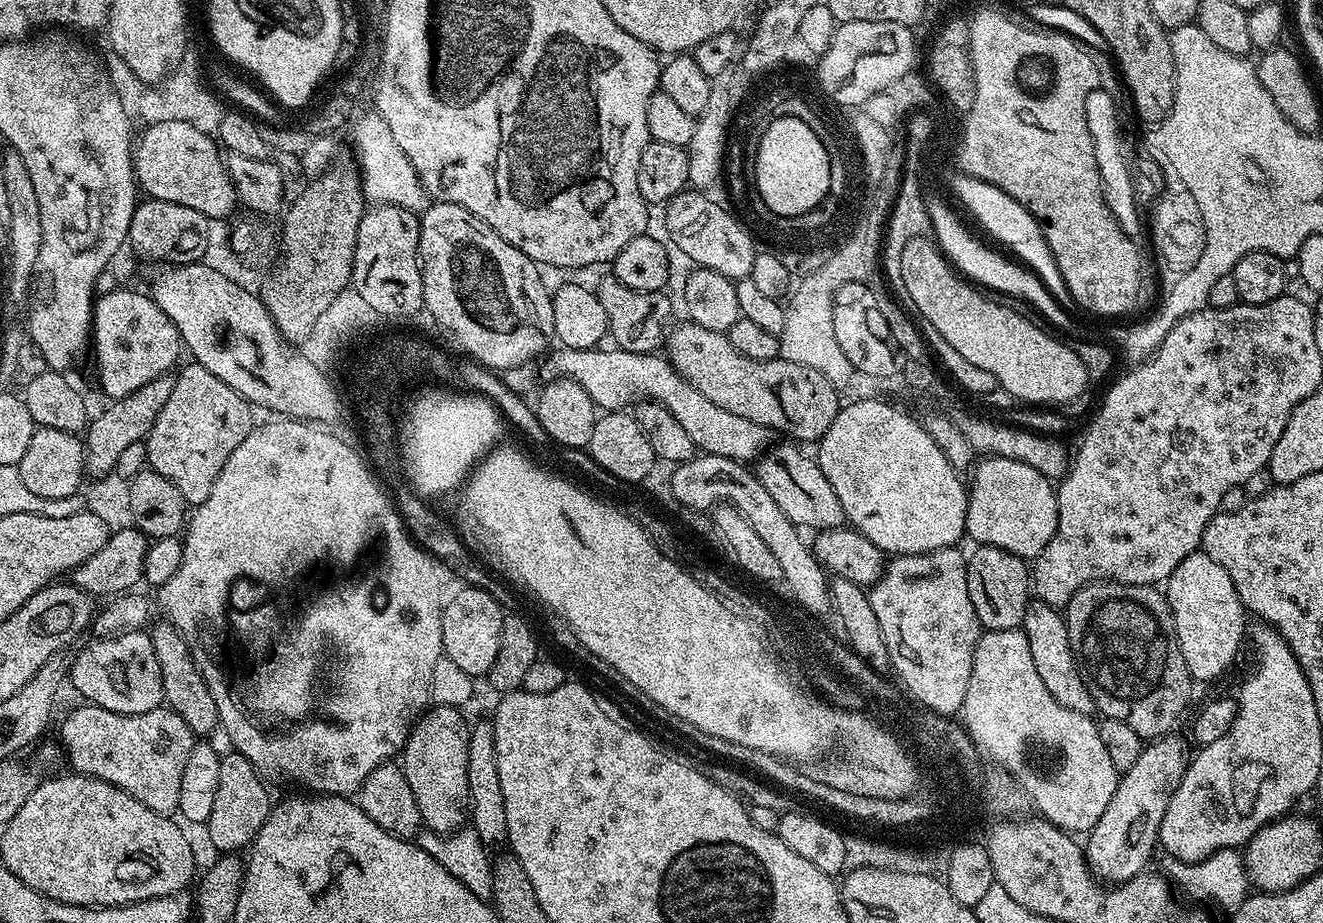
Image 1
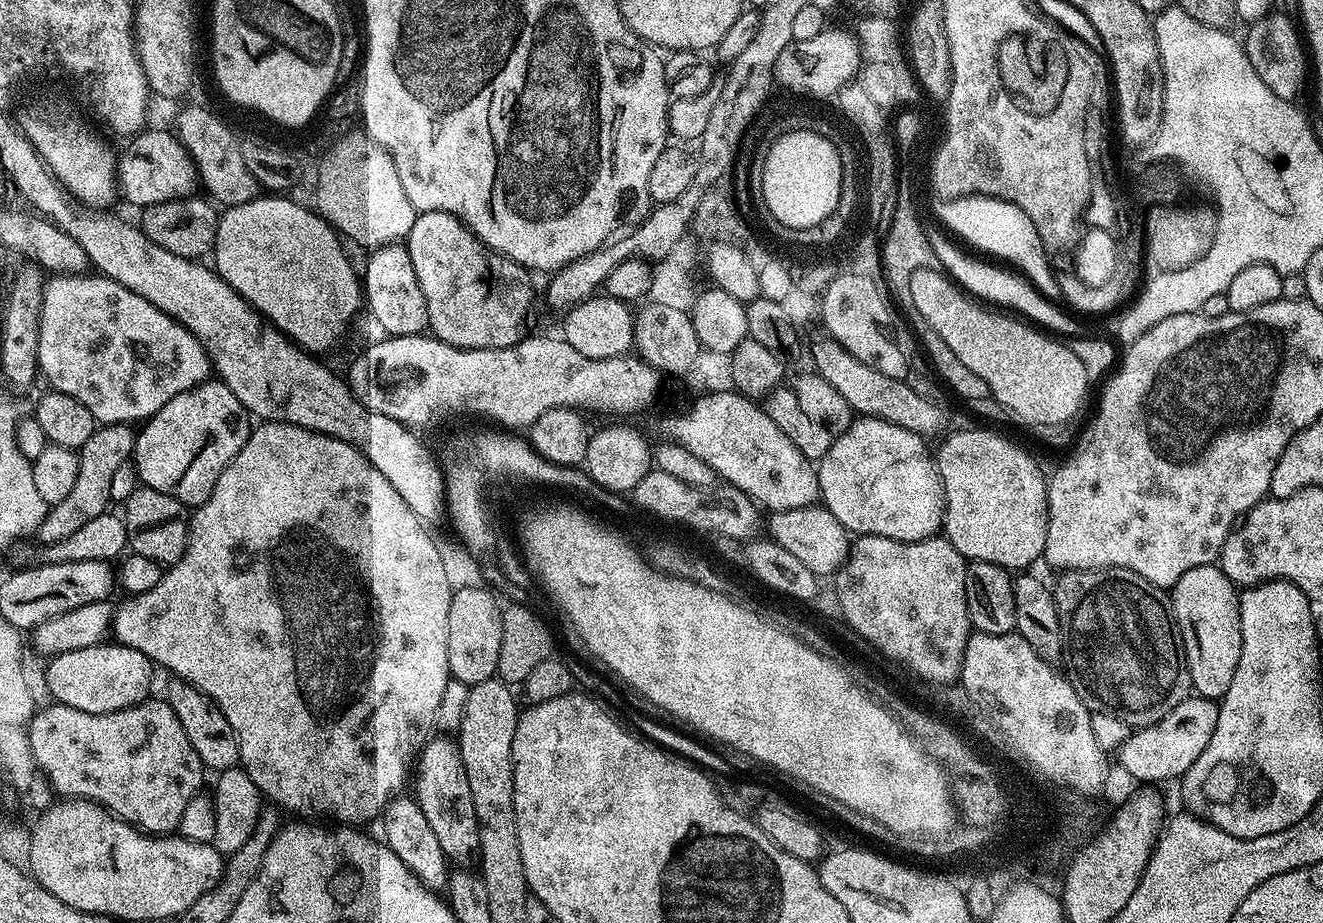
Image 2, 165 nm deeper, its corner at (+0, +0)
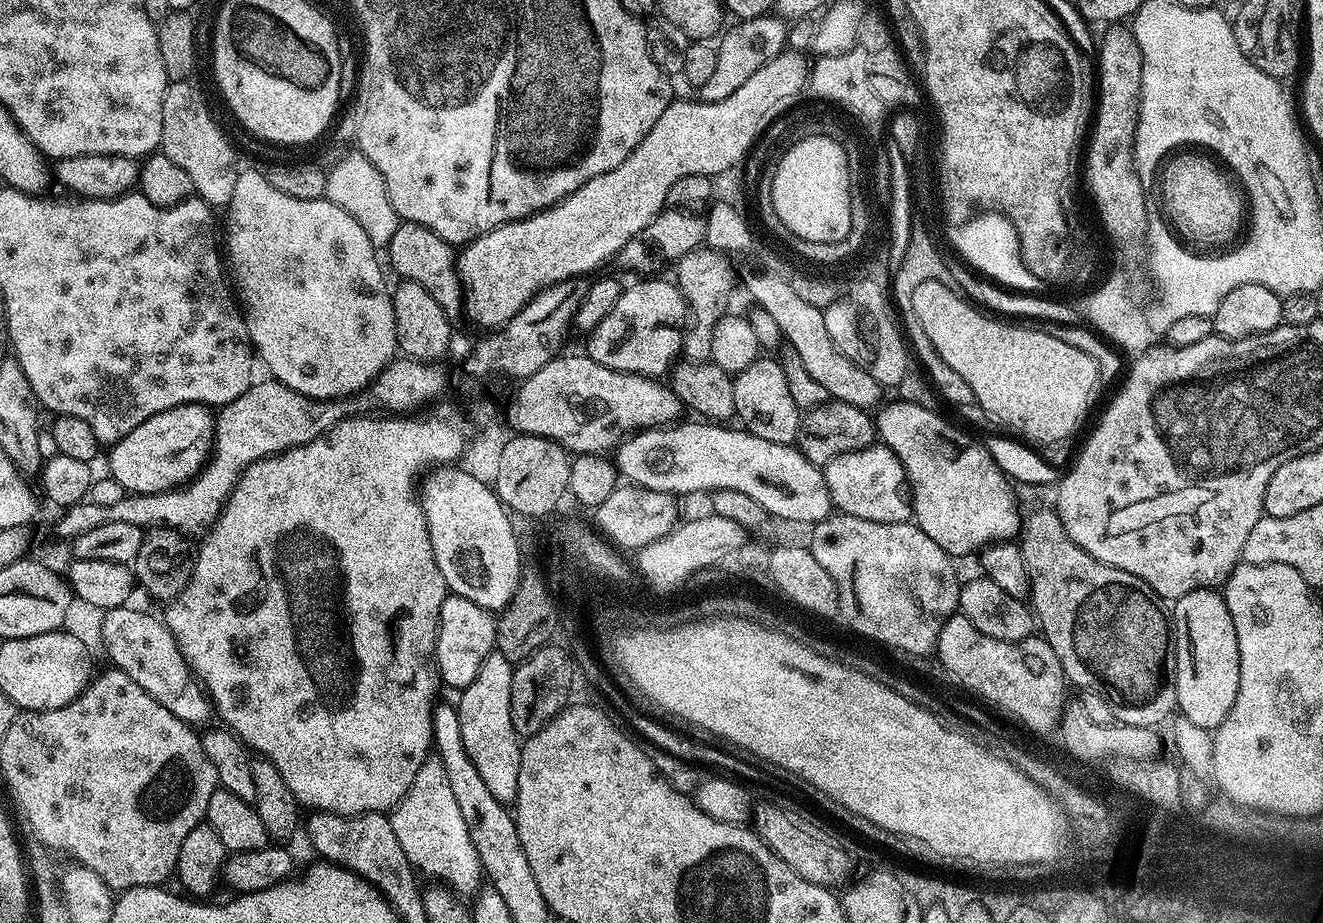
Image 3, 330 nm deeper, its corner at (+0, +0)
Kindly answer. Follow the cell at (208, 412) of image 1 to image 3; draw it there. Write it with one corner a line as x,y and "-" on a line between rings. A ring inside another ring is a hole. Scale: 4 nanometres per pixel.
183,404
146,418
126,438
111,445
107,471
122,482
125,493
171,492
187,485
207,465
216,443
216,418
211,407

